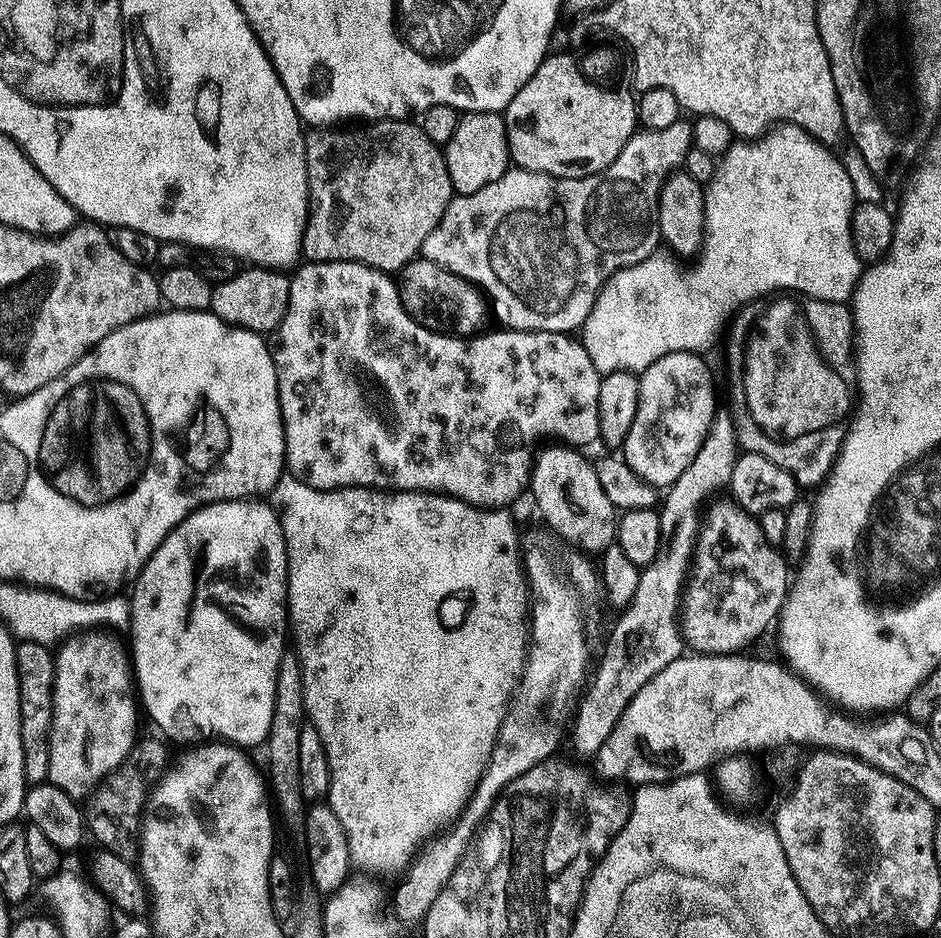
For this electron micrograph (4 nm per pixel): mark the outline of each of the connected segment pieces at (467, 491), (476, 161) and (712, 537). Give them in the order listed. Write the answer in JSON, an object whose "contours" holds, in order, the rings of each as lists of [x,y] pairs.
{"contours":[[[[304,262],[291,273],[288,285],[288,309],[275,337],[277,340],[274,343],[272,360],[276,363],[276,385],[284,423],[286,468],[291,475],[310,486],[325,490],[371,488],[398,492],[434,492],[453,496],[455,500],[466,502],[474,508],[504,510],[525,495],[530,484],[530,456],[528,460],[524,453],[524,440],[528,444],[535,440],[548,440],[544,442],[584,446],[580,444],[595,445],[600,439],[598,390],[602,374],[594,366],[594,362],[590,362],[590,354],[586,354],[583,343],[569,333],[499,330],[500,332],[485,331],[483,334],[473,334],[465,338],[459,334],[445,334],[443,331],[427,328],[400,305],[397,281],[389,273],[358,262]]],[[[470,112],[461,115],[454,138],[443,145],[446,170],[450,170],[453,193],[473,192],[498,178],[502,178],[510,167],[508,135],[504,117],[499,112]]],[[[726,498],[721,504],[714,505],[705,516],[703,513],[696,533],[690,571],[682,588],[682,611],[678,616],[685,645],[693,653],[710,656],[743,653],[747,644],[754,643],[771,624],[773,627],[780,607],[788,597],[789,587],[790,565],[784,559],[783,551],[760,529],[760,521],[753,513]]]]}

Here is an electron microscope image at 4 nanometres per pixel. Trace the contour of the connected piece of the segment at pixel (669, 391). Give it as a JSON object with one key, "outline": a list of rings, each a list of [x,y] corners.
{"outline":[[[675,352],[658,358],[658,362],[639,373],[638,410],[622,455],[634,474],[657,490],[671,486],[678,474],[694,462],[694,454],[698,454],[717,414],[716,388],[704,359],[695,352]]]}

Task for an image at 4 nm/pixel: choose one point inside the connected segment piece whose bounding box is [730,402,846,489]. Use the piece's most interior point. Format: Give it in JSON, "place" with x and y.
{"place":[809,460]}

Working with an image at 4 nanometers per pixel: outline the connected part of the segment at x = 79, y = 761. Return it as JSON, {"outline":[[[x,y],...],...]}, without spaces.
{"outline":[[[84,630],[79,634],[69,635],[54,652],[56,677],[52,686],[52,729],[47,783],[60,787],[77,802],[83,801],[105,776],[111,774],[128,757],[132,745],[138,739],[138,700],[134,695],[134,669],[130,656],[125,645],[123,648],[114,637],[107,636],[104,632],[107,631]]]}

